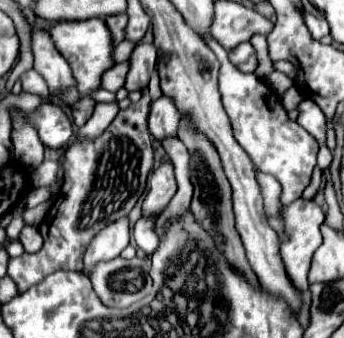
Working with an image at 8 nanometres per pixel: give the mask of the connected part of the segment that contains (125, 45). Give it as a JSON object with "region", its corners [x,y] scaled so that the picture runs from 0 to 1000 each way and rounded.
{"region":[[[360,118],[352,127],[346,127],[331,142],[328,169],[331,169],[334,186],[352,186],[375,178],[387,145],[390,145],[387,127],[381,127],[372,118]]]}

